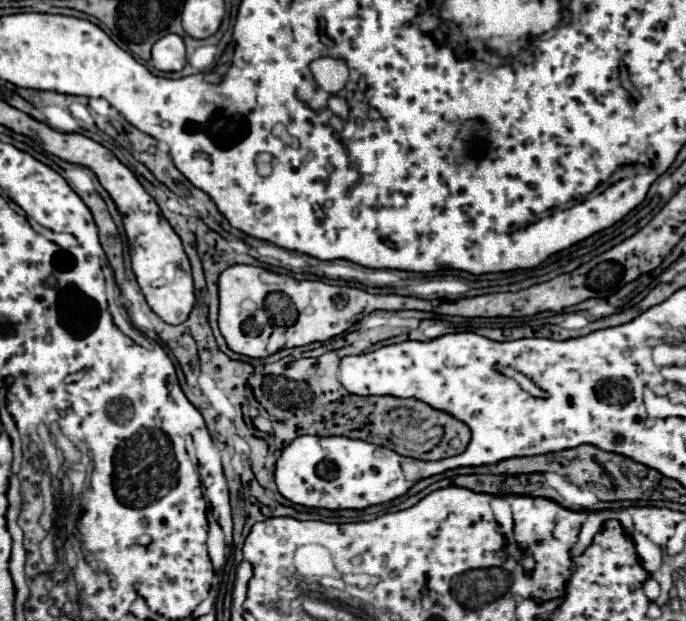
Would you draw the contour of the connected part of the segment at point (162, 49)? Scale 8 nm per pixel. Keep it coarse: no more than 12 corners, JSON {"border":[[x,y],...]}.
{"border":[[170,33],[152,47],[152,65],[182,71],[186,47]]}

